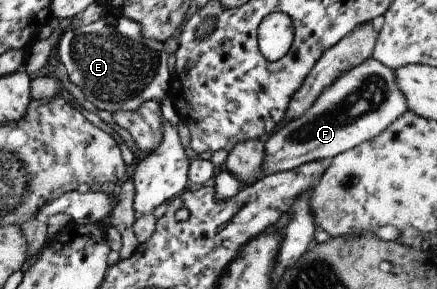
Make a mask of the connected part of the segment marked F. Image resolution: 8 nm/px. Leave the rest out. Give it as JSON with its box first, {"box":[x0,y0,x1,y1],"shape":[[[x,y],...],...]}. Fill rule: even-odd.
{"box":[263,58,407,176],"shape":[[[367,58],[361,64],[343,73],[333,84],[324,88],[312,107],[308,108],[308,111],[297,120],[288,121],[280,130],[263,139],[263,176],[290,171],[305,163],[327,162],[334,155],[341,154],[343,151],[376,137],[391,126],[407,109],[406,100],[400,88],[397,88],[395,72],[376,60]]]}

